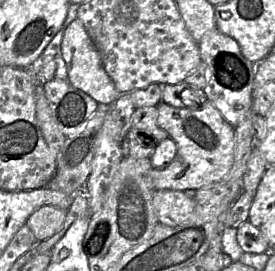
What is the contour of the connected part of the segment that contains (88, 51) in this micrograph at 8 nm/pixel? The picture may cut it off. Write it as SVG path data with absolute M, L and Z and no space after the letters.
M76 18L65 29L61 42L61 57L66 63L67 80L75 88L92 97L100 106L112 106L120 94L106 73L99 51L93 44L82 22Z

